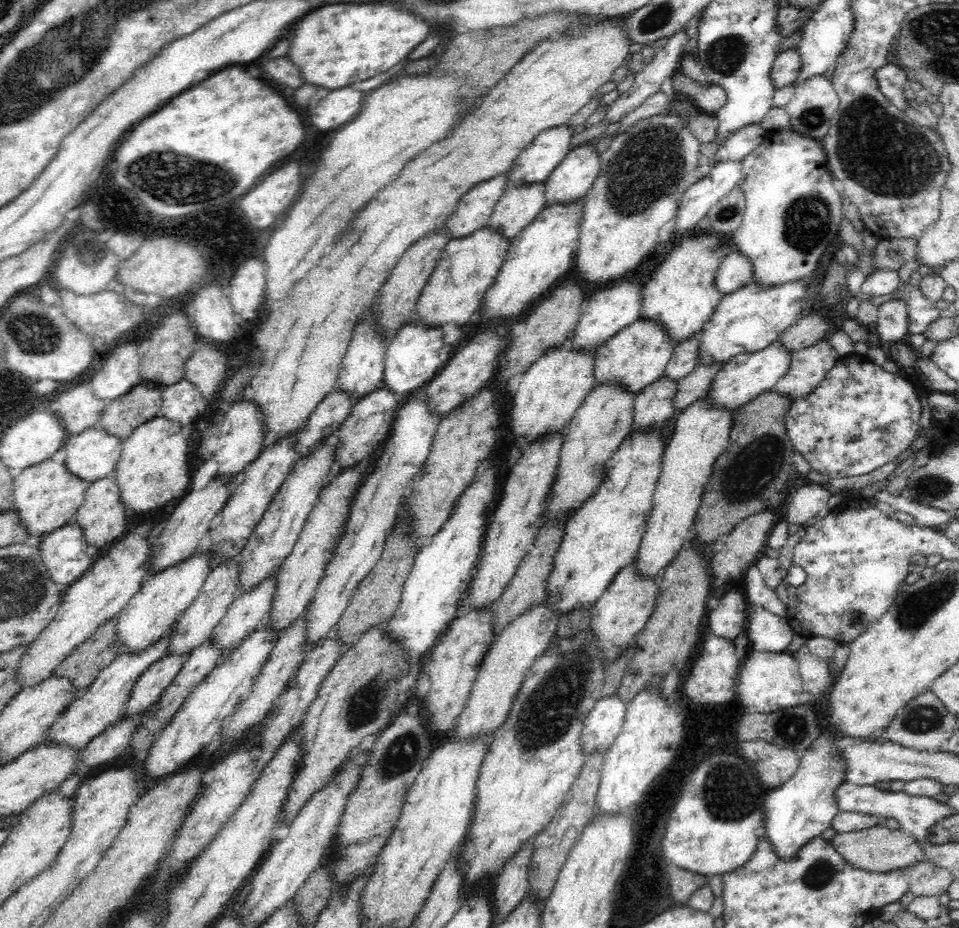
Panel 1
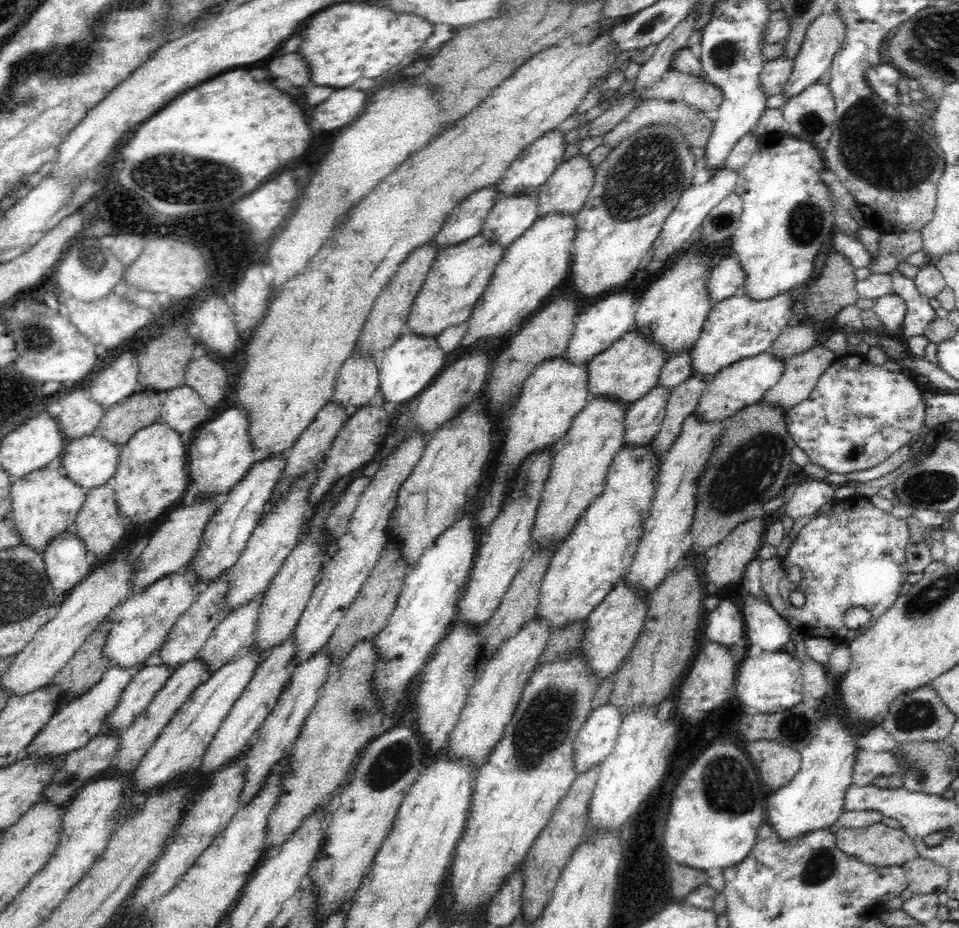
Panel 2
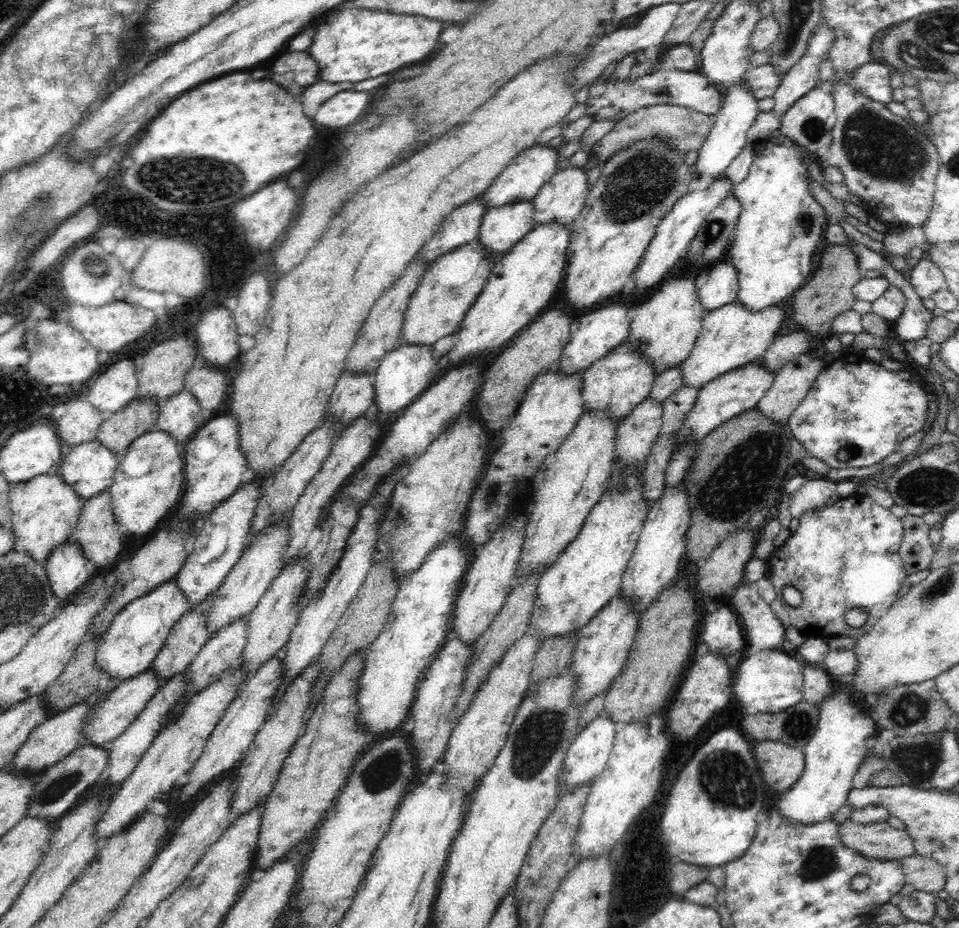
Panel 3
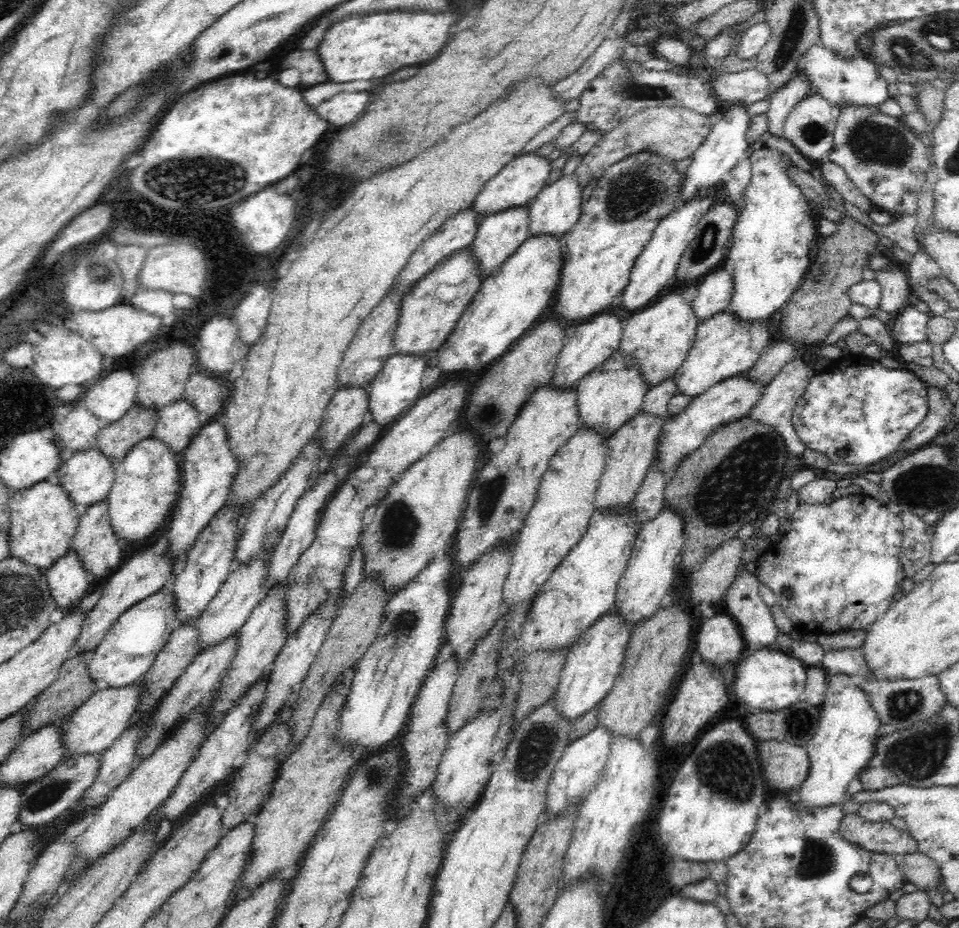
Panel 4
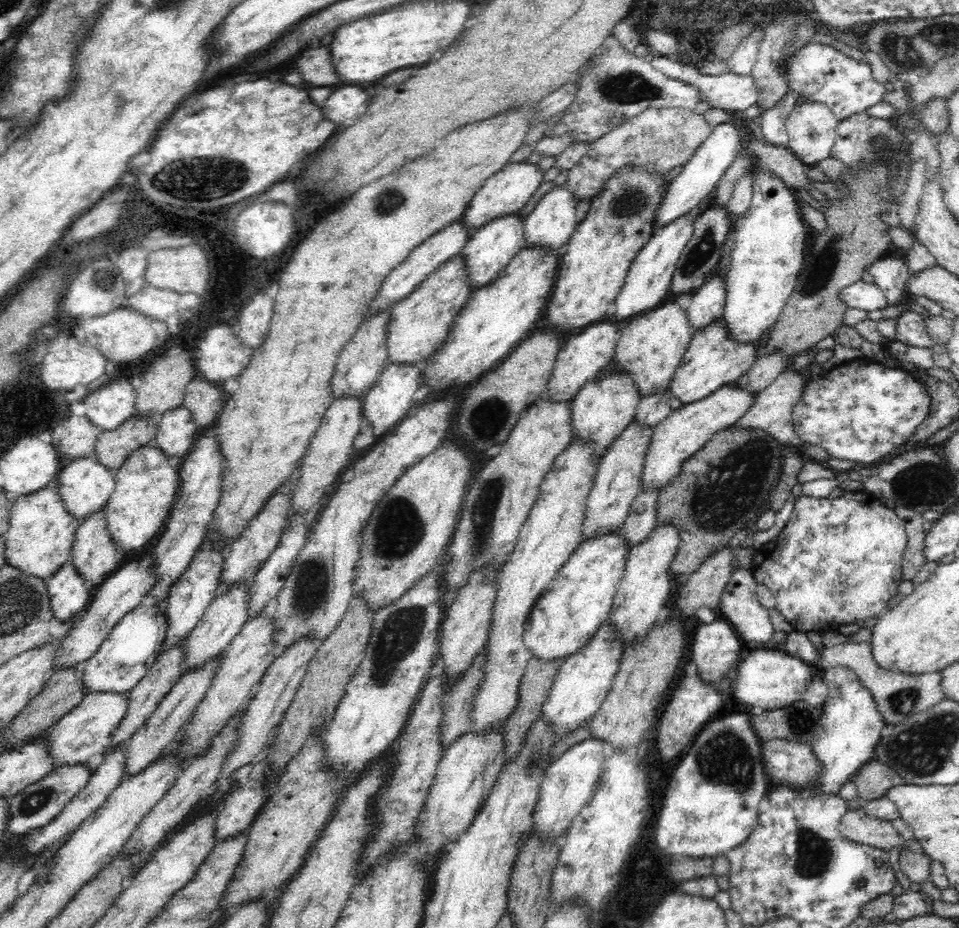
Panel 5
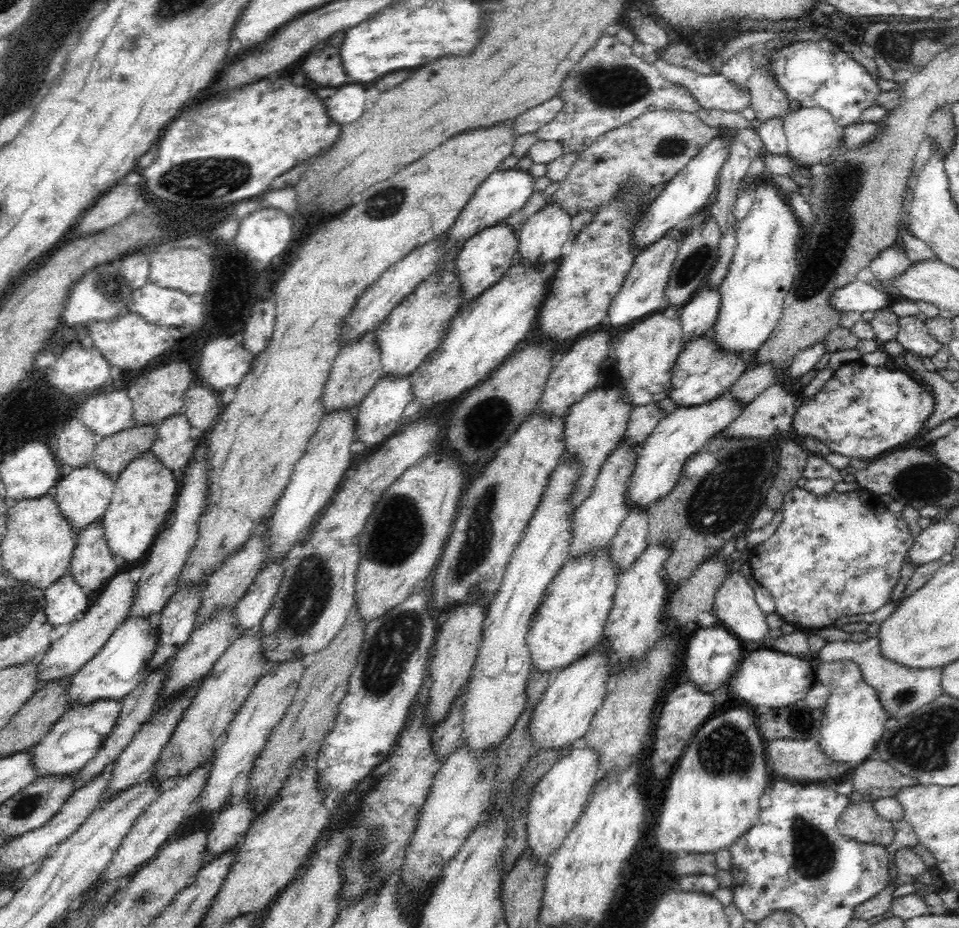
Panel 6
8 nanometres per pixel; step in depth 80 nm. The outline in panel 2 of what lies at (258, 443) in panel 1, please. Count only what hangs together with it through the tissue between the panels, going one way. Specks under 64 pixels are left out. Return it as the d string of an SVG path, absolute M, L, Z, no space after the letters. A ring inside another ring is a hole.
M240 407L229 408L215 419L206 423L195 436L188 438L187 469L190 483L197 484L195 497L218 496L223 499L235 484L246 477L256 462L256 452L250 445L248 411Z

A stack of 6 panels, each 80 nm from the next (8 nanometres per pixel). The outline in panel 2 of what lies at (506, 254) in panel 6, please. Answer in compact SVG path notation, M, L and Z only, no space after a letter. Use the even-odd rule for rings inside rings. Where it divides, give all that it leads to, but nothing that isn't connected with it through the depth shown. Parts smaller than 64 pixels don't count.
M537 192L526 196L500 196L490 210L481 234L504 249L528 231L539 218Z

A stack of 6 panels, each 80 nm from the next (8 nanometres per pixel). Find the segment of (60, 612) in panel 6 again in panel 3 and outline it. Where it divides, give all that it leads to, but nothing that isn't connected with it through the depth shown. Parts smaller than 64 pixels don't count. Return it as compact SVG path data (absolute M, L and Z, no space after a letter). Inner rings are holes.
M72 539L58 545L47 556L45 571L54 596L62 602L68 602L81 586L91 579L88 559L84 557L82 547Z

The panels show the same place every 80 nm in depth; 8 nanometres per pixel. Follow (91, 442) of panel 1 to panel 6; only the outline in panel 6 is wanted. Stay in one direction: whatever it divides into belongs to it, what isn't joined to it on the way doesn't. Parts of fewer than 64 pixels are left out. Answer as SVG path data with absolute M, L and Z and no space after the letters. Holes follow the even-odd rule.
M92 463L73 469L68 476L62 477L55 484L57 490L55 499L56 503L58 503L58 510L62 511L62 515L70 522L72 532L78 534L88 524L92 524L95 520L101 520L110 504L115 481Z

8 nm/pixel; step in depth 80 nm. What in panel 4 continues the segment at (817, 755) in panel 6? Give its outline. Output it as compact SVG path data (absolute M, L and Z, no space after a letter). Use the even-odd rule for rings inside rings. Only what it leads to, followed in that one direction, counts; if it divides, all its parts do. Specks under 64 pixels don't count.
M764 740L758 744L764 778L770 786L791 793L806 780L810 757L804 746L778 740Z

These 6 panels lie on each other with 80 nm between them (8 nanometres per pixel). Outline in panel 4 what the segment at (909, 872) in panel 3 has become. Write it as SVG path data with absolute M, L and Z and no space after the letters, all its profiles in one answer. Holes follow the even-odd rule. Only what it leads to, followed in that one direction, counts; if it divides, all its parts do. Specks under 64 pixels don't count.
M918 851L912 854L900 854L896 859L906 882L915 884L918 891L940 887L943 874L938 869L939 864L934 859Z

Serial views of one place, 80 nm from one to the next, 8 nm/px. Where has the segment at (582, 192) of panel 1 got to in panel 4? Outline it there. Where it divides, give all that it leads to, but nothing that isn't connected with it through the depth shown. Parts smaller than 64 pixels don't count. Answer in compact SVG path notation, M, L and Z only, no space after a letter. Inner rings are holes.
M563 174L533 199L529 208L530 235L566 236L581 215L582 190L578 177Z

